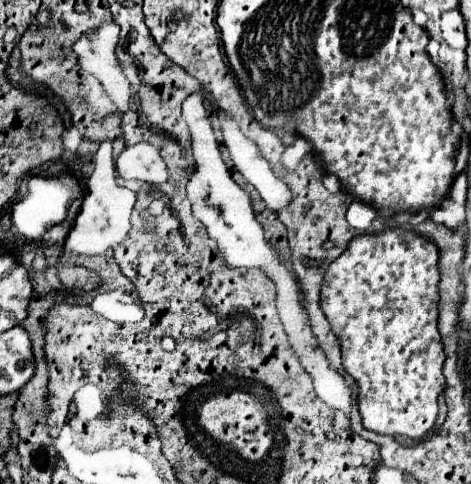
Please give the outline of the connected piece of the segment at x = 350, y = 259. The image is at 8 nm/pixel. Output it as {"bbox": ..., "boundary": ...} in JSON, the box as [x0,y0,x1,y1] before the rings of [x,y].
{"bbox":[321,228,445,440],"boundary":[[[389,228],[383,234],[363,234],[349,242],[347,250],[329,266],[321,290],[321,310],[325,312],[343,350],[343,368],[359,388],[357,406],[363,426],[377,434],[421,440],[437,420],[437,396],[445,388],[441,372],[445,352],[437,332],[437,248],[423,236]]]}

